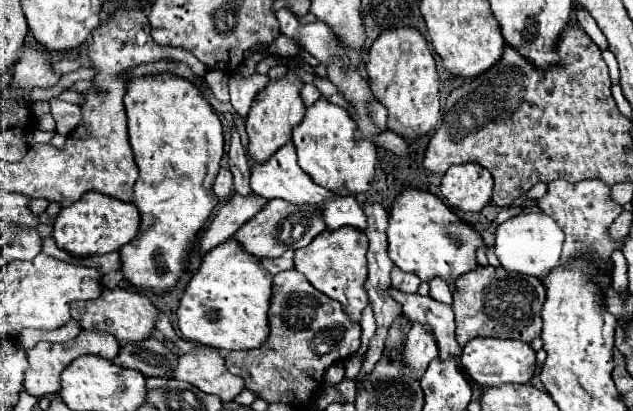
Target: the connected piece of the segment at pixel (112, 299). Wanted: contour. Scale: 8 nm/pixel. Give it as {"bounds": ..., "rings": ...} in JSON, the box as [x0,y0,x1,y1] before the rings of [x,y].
{"bounds":[72,288,158,342],"rings":[[[104,288],[104,294],[96,300],[74,302],[72,318],[76,318],[84,330],[104,330],[116,336],[120,342],[140,342],[152,336],[158,322],[158,310],[142,292],[126,288]]]}

